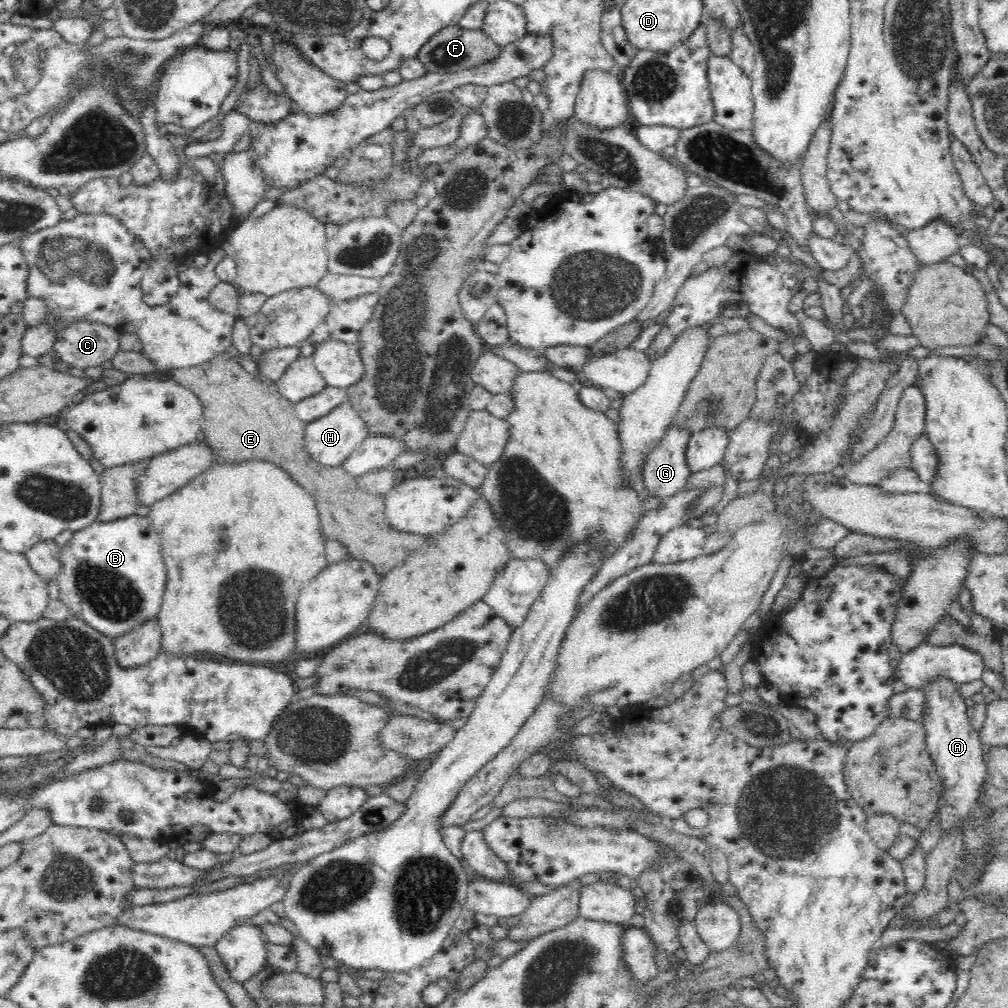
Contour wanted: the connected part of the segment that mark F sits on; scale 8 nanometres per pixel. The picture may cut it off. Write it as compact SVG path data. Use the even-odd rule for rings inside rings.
M450 26L442 29L436 36L432 36L420 48L417 59L424 63L428 72L456 72L488 64L492 58L498 58L500 52L502 47L499 47L484 31Z

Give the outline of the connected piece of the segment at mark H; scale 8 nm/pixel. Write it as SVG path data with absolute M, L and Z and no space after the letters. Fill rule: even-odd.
M347 399L340 406L336 406L330 414L325 414L305 425L305 449L315 462L323 466L336 467L343 465L346 458L368 435L366 423Z

